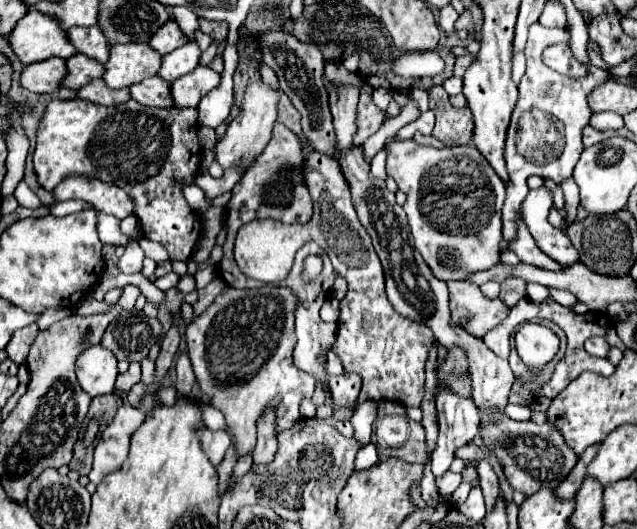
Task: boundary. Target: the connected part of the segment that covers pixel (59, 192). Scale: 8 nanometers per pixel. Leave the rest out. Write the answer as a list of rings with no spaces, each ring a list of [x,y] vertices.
[[[86,176],[66,178],[52,190],[52,194],[56,200],[70,200],[70,198],[86,200],[94,204],[98,210],[114,214],[120,220],[132,214],[132,202],[128,200],[128,196],[124,196],[124,190],[108,186],[96,178],[86,178]]]

